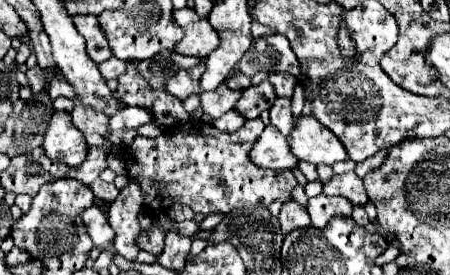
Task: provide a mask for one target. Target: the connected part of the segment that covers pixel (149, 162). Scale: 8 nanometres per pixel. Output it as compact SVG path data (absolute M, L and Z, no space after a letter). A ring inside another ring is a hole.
M247 119L245 125L235 133L221 133L217 127L207 123L183 123L169 127L169 133L165 131L155 139L135 137L133 143L125 147L123 161L129 179L139 183L145 209L153 221L151 229L141 231L135 239L139 249L161 255L167 231L159 229L157 219L173 203L189 205L195 213L203 213L207 217L219 211L227 215L233 209L271 205L277 199L289 201L291 189L297 187L293 173L289 169L262 169L249 161L251 145L261 131L263 123L259 119ZM157 202L161 206L157 206Z

